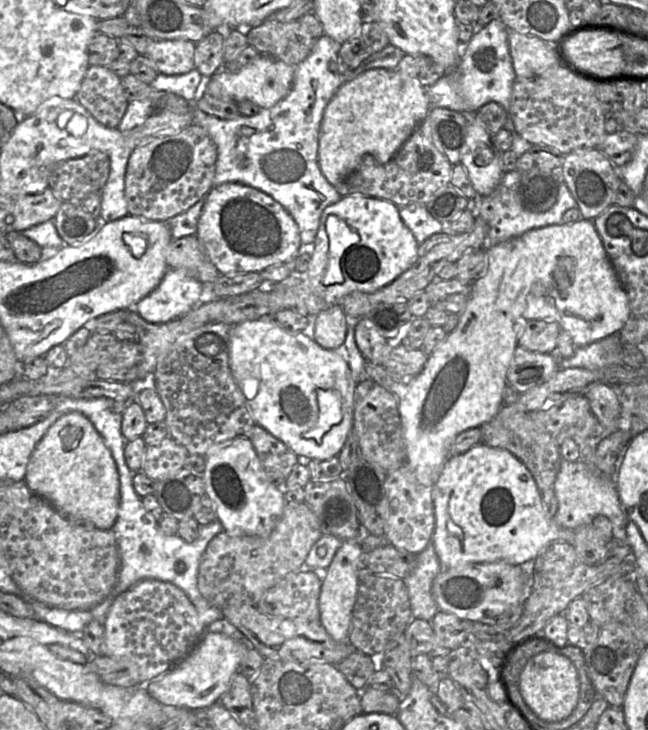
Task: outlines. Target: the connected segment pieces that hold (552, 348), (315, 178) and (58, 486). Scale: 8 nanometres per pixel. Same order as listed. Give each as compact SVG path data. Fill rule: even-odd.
M531 320L519 337L518 346L532 352L556 353L557 338L561 329L554 320Z
M325 34L317 38L311 53L294 66L294 80L289 93L273 107L261 109L252 117L241 115L237 119L221 120L197 109L196 103L204 95L204 81L211 77L204 77L196 68L182 75L159 73L156 79L149 84L154 90L171 92L194 104L193 124L204 128L217 146L213 186L235 182L251 186L270 195L289 212L297 223L303 245L314 243L323 210L342 198L335 186L327 181L318 164L320 128L325 107L344 82L357 77L366 70L366 65L361 64L352 72L332 73L329 70L329 62L337 56L340 47L339 42Z
M80 412L66 413L49 427L30 457L24 481L72 523L107 530L116 522L120 505L117 465L94 425Z

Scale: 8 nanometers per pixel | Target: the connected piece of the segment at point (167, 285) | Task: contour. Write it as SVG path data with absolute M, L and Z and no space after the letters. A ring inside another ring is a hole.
M169 268L159 285L133 309L146 322L163 324L190 312L204 298L204 286L183 270Z

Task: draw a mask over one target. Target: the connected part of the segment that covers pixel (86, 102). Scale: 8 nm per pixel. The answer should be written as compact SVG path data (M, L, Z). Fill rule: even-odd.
M89 66L76 100L97 122L111 129L118 128L129 103L121 78L106 66Z

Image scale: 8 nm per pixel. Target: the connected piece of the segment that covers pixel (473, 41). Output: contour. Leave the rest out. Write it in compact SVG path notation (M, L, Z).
M498 18L476 30L466 45L461 44L461 60L458 66L426 88L431 106L476 113L489 102L501 105L506 111L507 118L503 128L512 134L511 150L519 157L530 151L533 145L517 133L510 114L510 98L515 79L508 45L508 28Z

